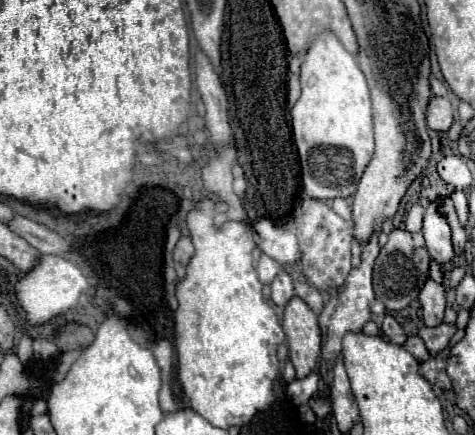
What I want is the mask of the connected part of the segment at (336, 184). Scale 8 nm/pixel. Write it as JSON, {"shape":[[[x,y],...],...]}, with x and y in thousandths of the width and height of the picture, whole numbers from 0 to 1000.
{"shape":[[[686,71],[669,80],[657,108],[644,117],[632,191],[636,191],[636,218],[615,251],[615,301],[636,379],[636,444],[674,462],[707,453],[733,457],[745,448],[754,411],[762,407],[787,352],[783,251],[779,251],[779,209],[771,195],[771,177],[758,163],[745,126],[733,122],[695,71]]]}

